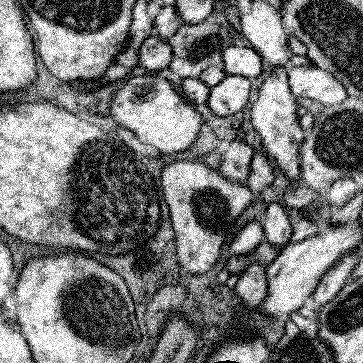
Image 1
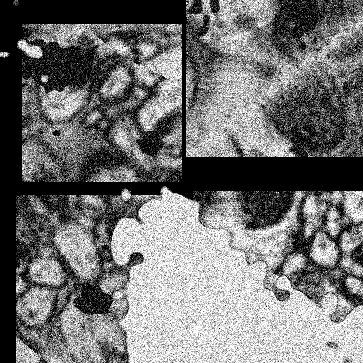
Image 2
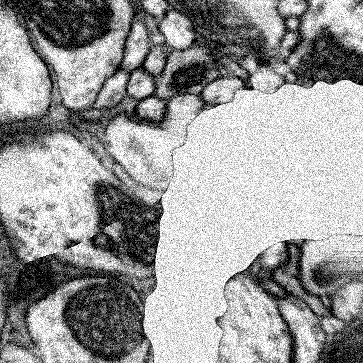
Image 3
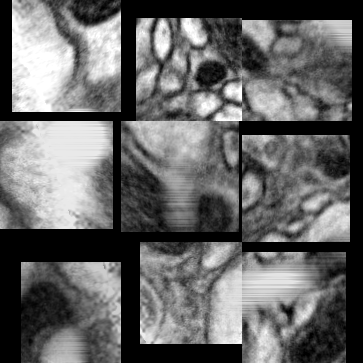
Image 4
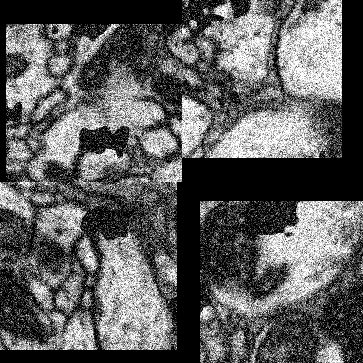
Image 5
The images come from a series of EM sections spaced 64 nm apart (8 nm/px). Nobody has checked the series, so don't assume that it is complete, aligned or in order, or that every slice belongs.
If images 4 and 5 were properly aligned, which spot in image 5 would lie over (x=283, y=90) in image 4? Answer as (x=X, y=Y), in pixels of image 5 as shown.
(x=71, y=106)

